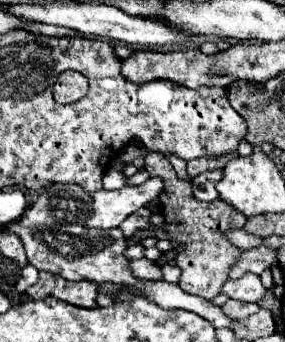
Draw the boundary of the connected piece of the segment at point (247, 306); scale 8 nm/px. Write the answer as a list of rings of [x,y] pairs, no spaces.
[[[229,299],[223,309],[227,309],[227,313],[231,317],[237,317],[237,319],[247,319],[249,315],[257,313],[259,311],[259,305],[257,303],[243,303],[243,301],[235,301],[235,299]]]

